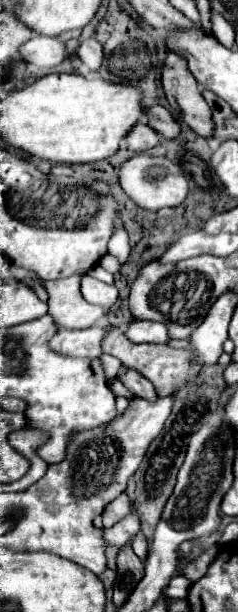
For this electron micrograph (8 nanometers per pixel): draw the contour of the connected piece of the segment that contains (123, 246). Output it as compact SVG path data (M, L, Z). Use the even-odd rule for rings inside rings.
M117 223L113 235L111 235L109 243L107 243L107 249L109 249L109 253L115 255L121 263L127 261L127 255L129 255L131 249L129 249L129 237L127 237L127 231L123 229L121 223Z

